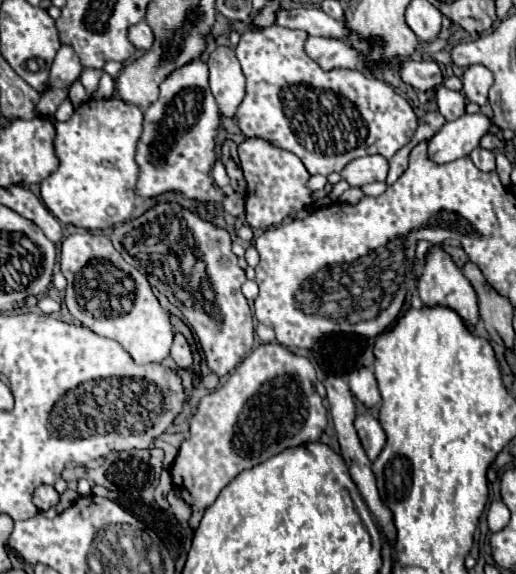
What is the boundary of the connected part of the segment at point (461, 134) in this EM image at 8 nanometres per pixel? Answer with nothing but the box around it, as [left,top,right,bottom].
[428,113,490,163]

